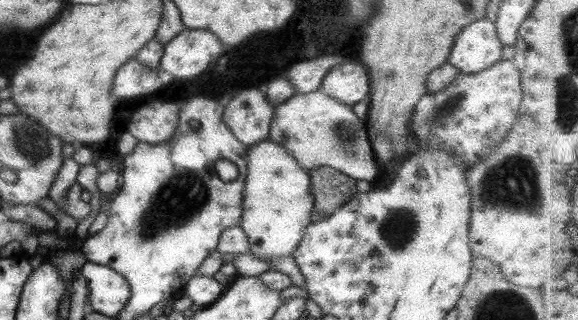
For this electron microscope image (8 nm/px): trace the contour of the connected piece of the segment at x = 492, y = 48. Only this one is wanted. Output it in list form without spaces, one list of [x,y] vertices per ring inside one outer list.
[[[484,17],[456,33],[446,62],[460,73],[480,72],[501,58],[501,48],[493,22]]]

